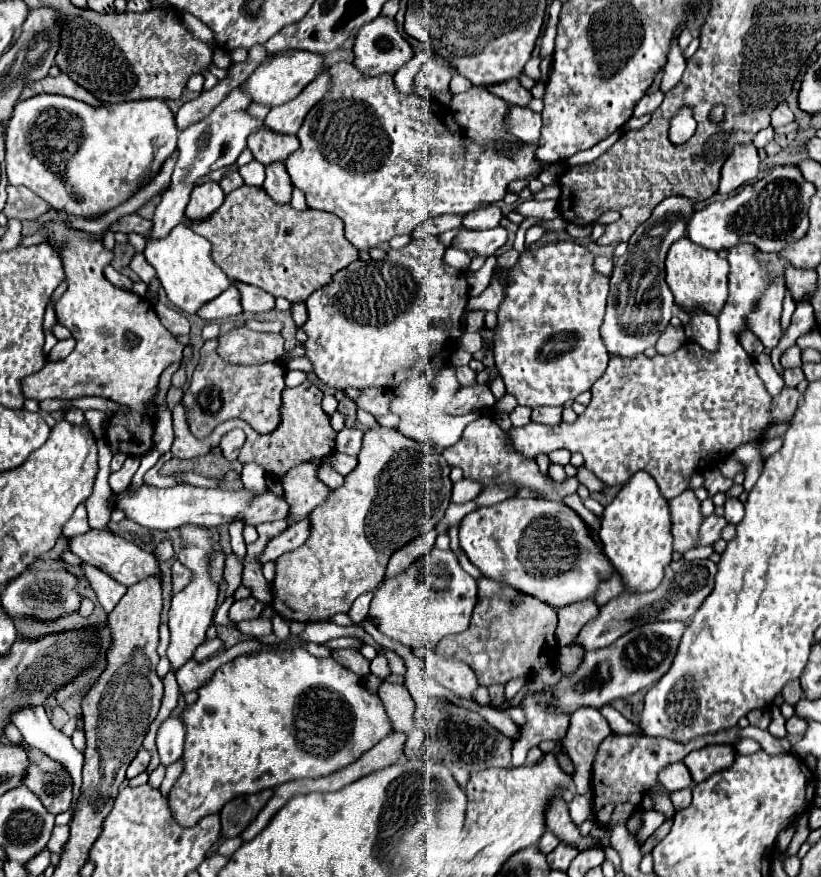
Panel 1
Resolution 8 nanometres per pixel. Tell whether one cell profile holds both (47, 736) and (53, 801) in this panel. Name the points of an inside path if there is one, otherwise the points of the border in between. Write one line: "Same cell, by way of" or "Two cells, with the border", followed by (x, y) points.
Two cells, with the border (24, 742), (30, 747), (47, 754), (56, 763), (61, 763), (62, 767), (67, 770), (68, 775), (71, 775), (73, 789), (70, 810)

